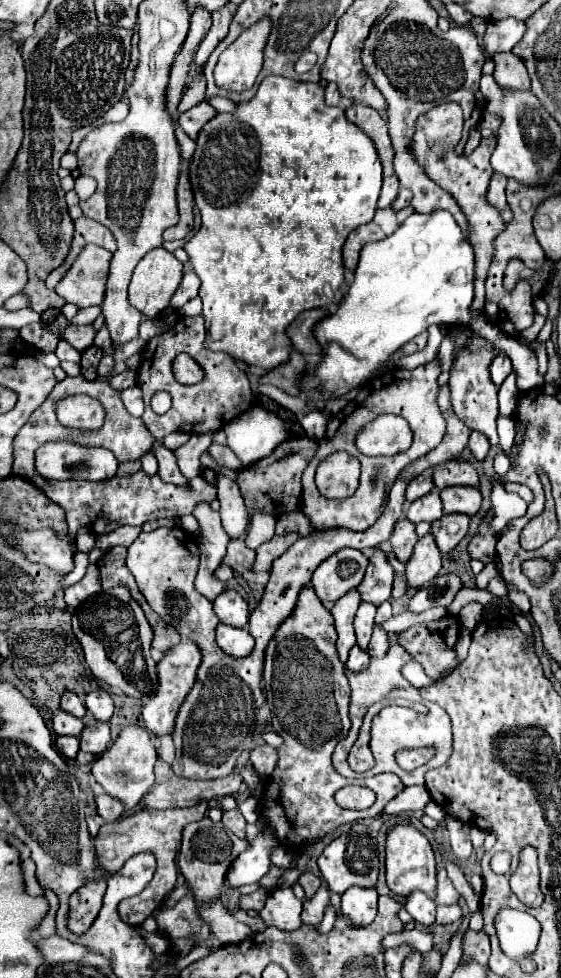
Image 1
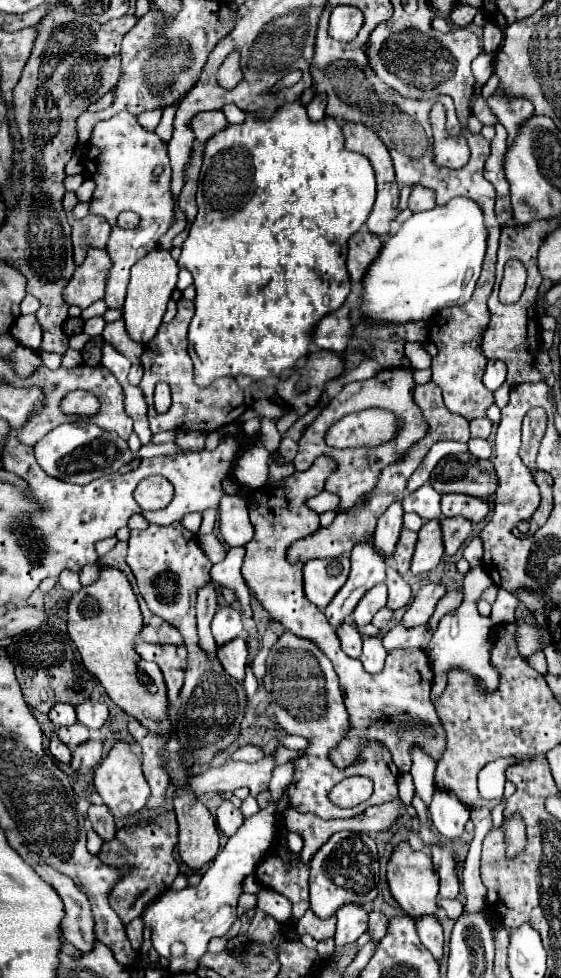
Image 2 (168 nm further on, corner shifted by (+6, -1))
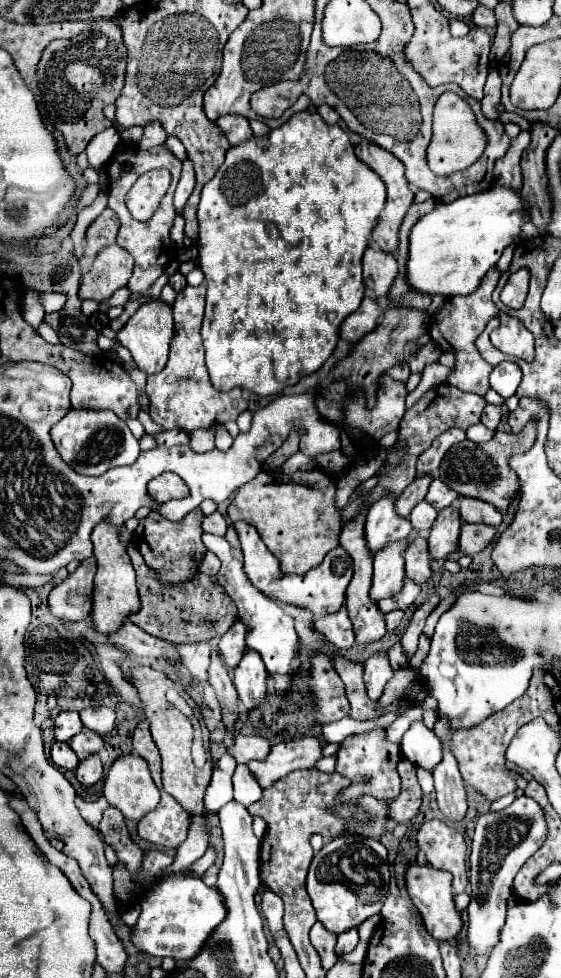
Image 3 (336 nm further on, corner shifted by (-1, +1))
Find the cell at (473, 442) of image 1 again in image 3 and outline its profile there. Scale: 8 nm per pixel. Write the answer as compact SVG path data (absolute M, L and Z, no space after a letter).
M486 405L484 413L482 413L482 423L484 423L488 429L496 429L500 417L502 417L502 407L500 407L500 405Z

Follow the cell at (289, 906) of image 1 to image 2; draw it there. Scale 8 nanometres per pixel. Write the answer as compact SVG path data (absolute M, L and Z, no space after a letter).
M261 889L257 893L257 907L263 909L267 915L271 915L277 923L291 923L291 903L281 893L275 893L271 889Z

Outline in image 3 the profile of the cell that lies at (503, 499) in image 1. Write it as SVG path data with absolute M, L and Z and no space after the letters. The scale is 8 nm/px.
M452 427L450 431L438 435L438 439L434 439L434 443L418 457L418 473L424 475L424 473L434 473L442 461L442 457L446 455L446 451L458 443L458 441L464 441L466 435L462 429L456 429Z

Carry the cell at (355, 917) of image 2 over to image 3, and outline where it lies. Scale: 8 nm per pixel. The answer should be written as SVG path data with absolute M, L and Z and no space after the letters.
M350 929L342 935L338 935L338 943L336 943L336 955L342 957L346 953L350 953L354 947L358 945L358 931L356 929Z

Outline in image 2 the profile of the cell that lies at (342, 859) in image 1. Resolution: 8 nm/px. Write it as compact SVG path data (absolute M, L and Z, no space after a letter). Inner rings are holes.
M355 831L333 833L327 839L327 843L313 855L309 869L311 869L311 877L309 877L311 911L321 919L333 915L345 903L369 905L377 897L379 855L377 855L375 841L367 833L355 833ZM355 883L357 883L357 889L355 889Z

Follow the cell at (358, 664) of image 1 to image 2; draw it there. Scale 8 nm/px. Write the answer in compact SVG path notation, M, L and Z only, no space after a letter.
M343 623L343 625L339 627L337 637L339 637L339 641L341 641L343 651L345 651L349 657L353 657L353 659L359 659L359 657L361 657L361 635L359 635L359 631L357 631L353 625Z

